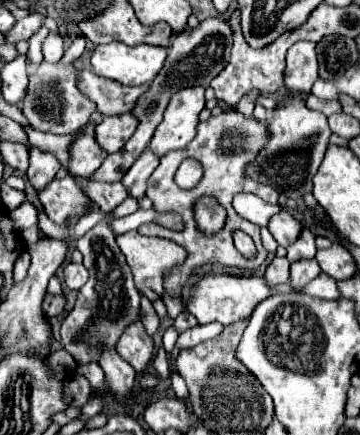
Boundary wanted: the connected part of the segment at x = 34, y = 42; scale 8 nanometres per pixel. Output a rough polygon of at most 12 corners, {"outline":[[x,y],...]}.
{"outline":[[42,25],[38,33],[30,39],[28,57],[34,63],[40,63],[42,41],[48,35],[48,27]]}

